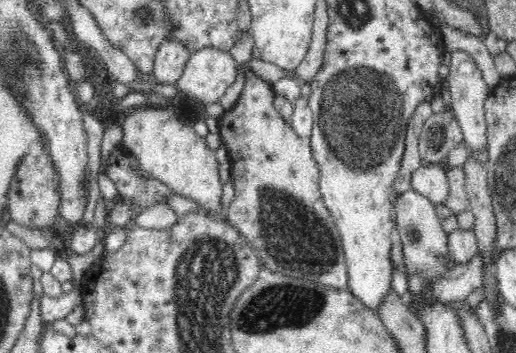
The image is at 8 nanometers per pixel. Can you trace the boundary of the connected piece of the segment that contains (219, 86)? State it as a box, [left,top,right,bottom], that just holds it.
[175,47,238,104]

